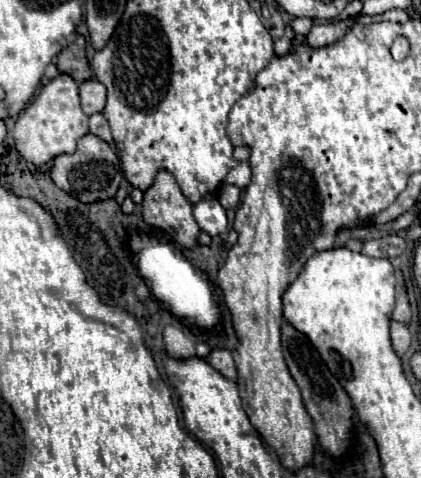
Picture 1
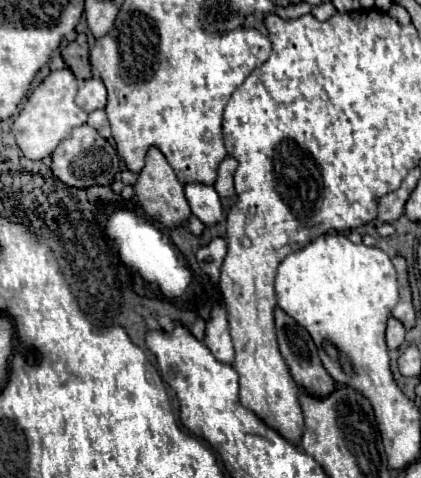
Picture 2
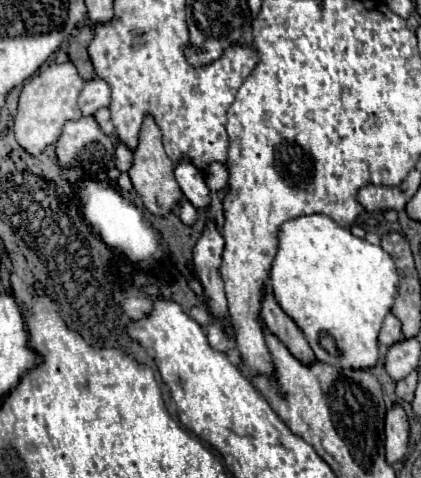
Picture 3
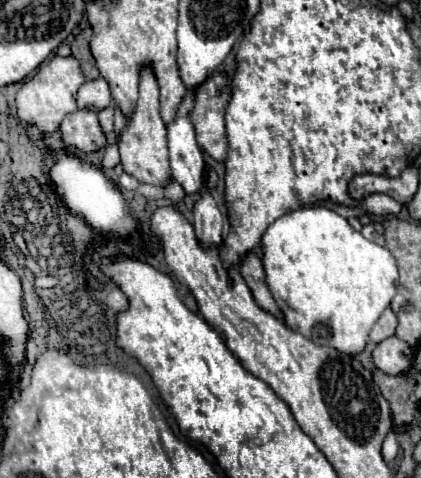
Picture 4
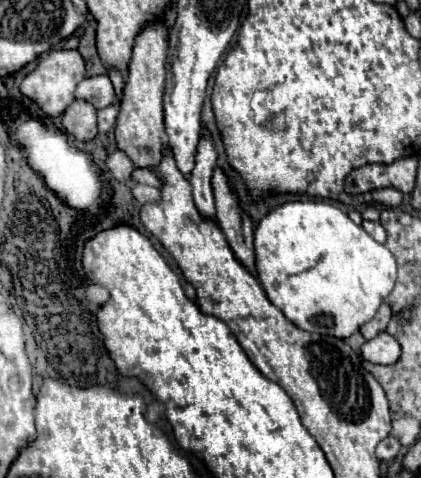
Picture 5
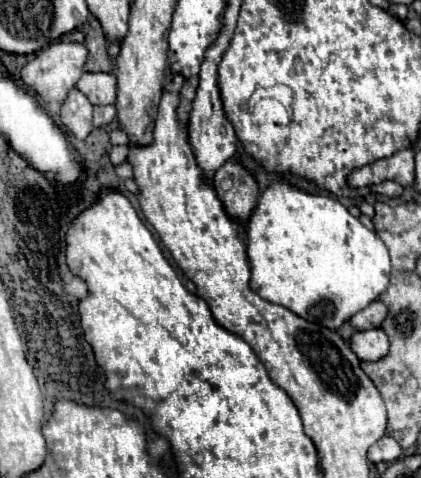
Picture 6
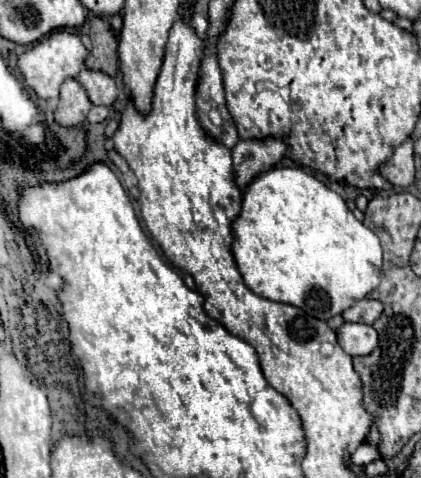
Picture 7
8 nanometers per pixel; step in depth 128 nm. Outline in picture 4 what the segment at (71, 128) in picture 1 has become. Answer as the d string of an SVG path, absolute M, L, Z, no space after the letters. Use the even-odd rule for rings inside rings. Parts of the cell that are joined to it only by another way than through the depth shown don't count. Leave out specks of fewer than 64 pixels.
M54 56L50 62L42 64L30 80L22 84L22 88L16 94L16 106L18 106L18 118L34 126L34 130L28 130L32 138L40 138L44 134L52 134L60 128L60 122L66 114L76 110L76 92L84 84L84 74L80 68L80 62L74 56Z

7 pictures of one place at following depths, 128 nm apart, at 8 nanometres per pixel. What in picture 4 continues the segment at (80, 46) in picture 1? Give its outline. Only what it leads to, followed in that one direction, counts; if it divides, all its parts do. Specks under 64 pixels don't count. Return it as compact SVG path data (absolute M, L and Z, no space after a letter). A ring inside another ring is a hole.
M84 28L84 30L74 38L74 42L72 42L72 56L80 62L82 72L84 72L84 76L86 76L88 80L100 76L100 72L98 72L98 68L96 68L96 60L94 60L92 52L90 52L90 46L88 46L88 44L90 44L90 36L92 36L92 30L90 30L90 28Z

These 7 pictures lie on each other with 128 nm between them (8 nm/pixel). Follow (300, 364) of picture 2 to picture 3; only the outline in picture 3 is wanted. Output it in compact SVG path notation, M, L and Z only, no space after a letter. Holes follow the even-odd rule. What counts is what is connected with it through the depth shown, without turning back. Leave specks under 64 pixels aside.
M264 286L264 300L262 300L262 310L260 316L264 324L286 344L286 348L304 364L314 362L314 352L308 346L302 330L294 324L294 320L278 306L278 302L272 296L270 286Z

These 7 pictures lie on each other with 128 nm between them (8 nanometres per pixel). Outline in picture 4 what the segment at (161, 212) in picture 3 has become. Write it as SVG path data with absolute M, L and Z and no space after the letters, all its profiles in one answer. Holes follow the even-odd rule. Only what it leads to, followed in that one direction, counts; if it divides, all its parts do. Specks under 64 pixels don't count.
M142 66L140 70L140 86L138 86L138 104L134 112L128 116L128 122L118 138L122 166L128 174L138 178L140 182L164 186L170 180L170 164L168 164L168 146L166 146L166 126L160 116L158 102L158 82L150 66Z

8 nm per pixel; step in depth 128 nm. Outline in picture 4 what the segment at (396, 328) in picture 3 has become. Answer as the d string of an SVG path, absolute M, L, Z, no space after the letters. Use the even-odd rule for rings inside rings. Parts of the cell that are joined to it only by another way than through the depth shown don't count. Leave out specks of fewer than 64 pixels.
M386 308L386 310L382 312L382 316L378 318L378 322L372 326L370 340L372 340L374 344L378 344L378 342L394 336L394 330L396 330L396 314L394 314L390 308Z

